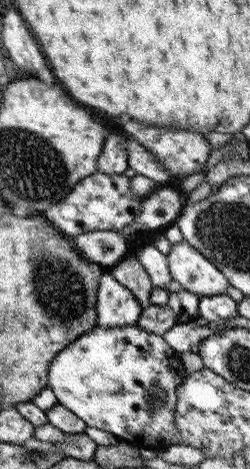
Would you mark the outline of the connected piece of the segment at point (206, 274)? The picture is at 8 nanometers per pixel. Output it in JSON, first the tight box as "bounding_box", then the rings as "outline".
{"bounding_box":[166,242,226,297],"outline":[[[187,242],[172,244],[166,254],[171,280],[183,290],[200,297],[225,294],[226,278]]]}

